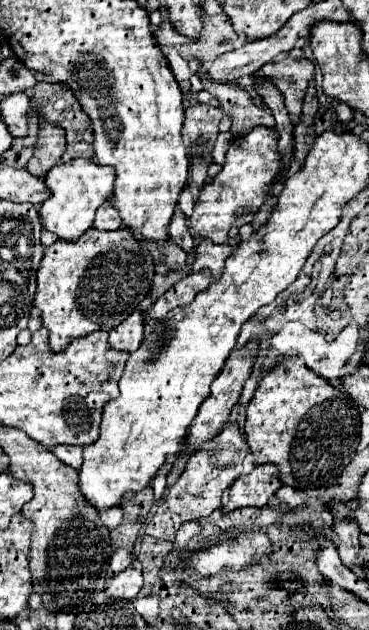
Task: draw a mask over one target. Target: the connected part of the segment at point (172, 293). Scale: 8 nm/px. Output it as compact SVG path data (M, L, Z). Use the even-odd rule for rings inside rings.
M208 270L202 272L192 272L186 278L182 278L176 286L172 286L168 292L164 292L164 296L160 296L154 306L150 308L150 318L154 320L162 320L170 310L178 308L178 306L188 306L192 304L194 296L202 290L206 290L212 282L212 274L208 274Z

